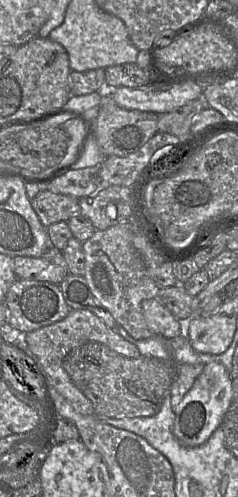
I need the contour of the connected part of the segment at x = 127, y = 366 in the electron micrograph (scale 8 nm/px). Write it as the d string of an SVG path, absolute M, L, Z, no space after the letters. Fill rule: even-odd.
M98 342L72 349L62 361L74 385L92 402L95 415L109 418L151 417L156 415L177 376L174 360L153 357L127 358Z

